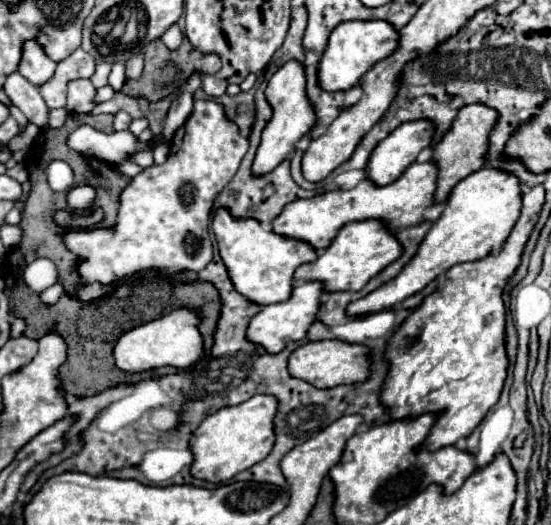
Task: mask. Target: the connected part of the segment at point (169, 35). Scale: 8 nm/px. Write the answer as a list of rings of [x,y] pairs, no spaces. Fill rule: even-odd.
[[[171,24],[165,32],[163,32],[163,42],[165,42],[165,46],[167,48],[171,48],[171,50],[177,50],[179,46],[181,46],[181,40],[183,40],[183,32],[179,30],[179,26],[177,24]]]

